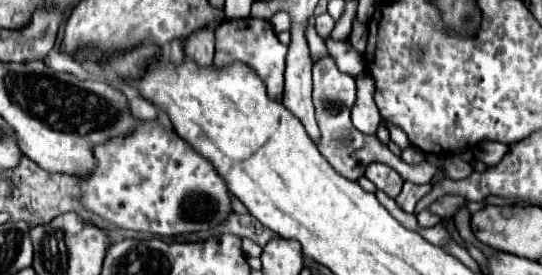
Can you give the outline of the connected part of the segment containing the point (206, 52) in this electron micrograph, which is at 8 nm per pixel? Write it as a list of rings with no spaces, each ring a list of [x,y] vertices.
[[[204,28],[190,34],[184,44],[184,54],[202,66],[210,66],[215,54],[215,33]]]

